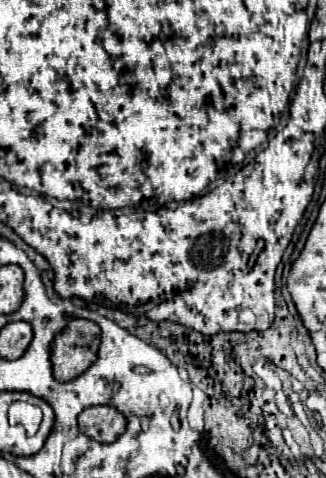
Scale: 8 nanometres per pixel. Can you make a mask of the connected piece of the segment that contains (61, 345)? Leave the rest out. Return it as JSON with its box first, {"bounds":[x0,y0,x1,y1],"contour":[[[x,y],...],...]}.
{"bounds":[52,319,102,381],"contour":[[[72,319],[52,345],[54,377],[58,381],[80,377],[98,359],[100,335],[102,331],[94,321]]]}

